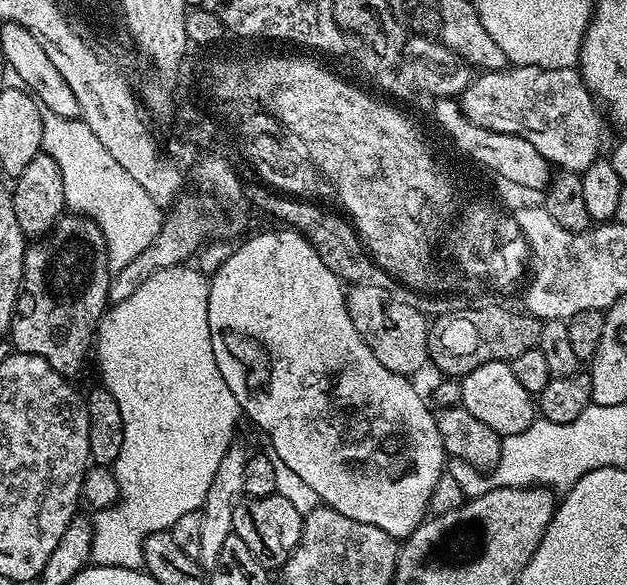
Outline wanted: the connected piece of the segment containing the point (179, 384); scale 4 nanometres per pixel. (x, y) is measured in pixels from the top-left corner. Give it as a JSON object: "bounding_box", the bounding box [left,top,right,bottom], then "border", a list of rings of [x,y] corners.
{"bounding_box":[91,264,241,569],"border":[[[184,264],[165,268],[161,272],[149,276],[149,280],[145,280],[145,284],[141,284],[141,288],[137,288],[137,292],[133,292],[133,296],[129,296],[129,300],[114,303],[104,313],[103,320],[99,323],[97,354],[99,350],[99,370],[103,373],[102,385],[109,392],[113,392],[113,400],[117,400],[117,408],[121,408],[125,436],[121,444],[121,456],[117,456],[113,467],[115,479],[119,485],[119,501],[114,506],[98,511],[91,523],[93,528],[91,562],[96,566],[140,569],[143,564],[143,541],[153,532],[170,530],[171,525],[180,516],[185,516],[185,512],[202,507],[205,492],[209,492],[209,484],[213,484],[213,472],[217,472],[217,464],[221,464],[221,456],[225,456],[227,449],[236,441],[235,425],[238,424],[239,418],[241,419],[241,411],[233,392],[229,392],[229,384],[225,384],[225,376],[221,376],[221,368],[217,368],[217,360],[213,360],[213,344],[209,336],[208,285],[208,279],[200,274],[194,265]]]}

